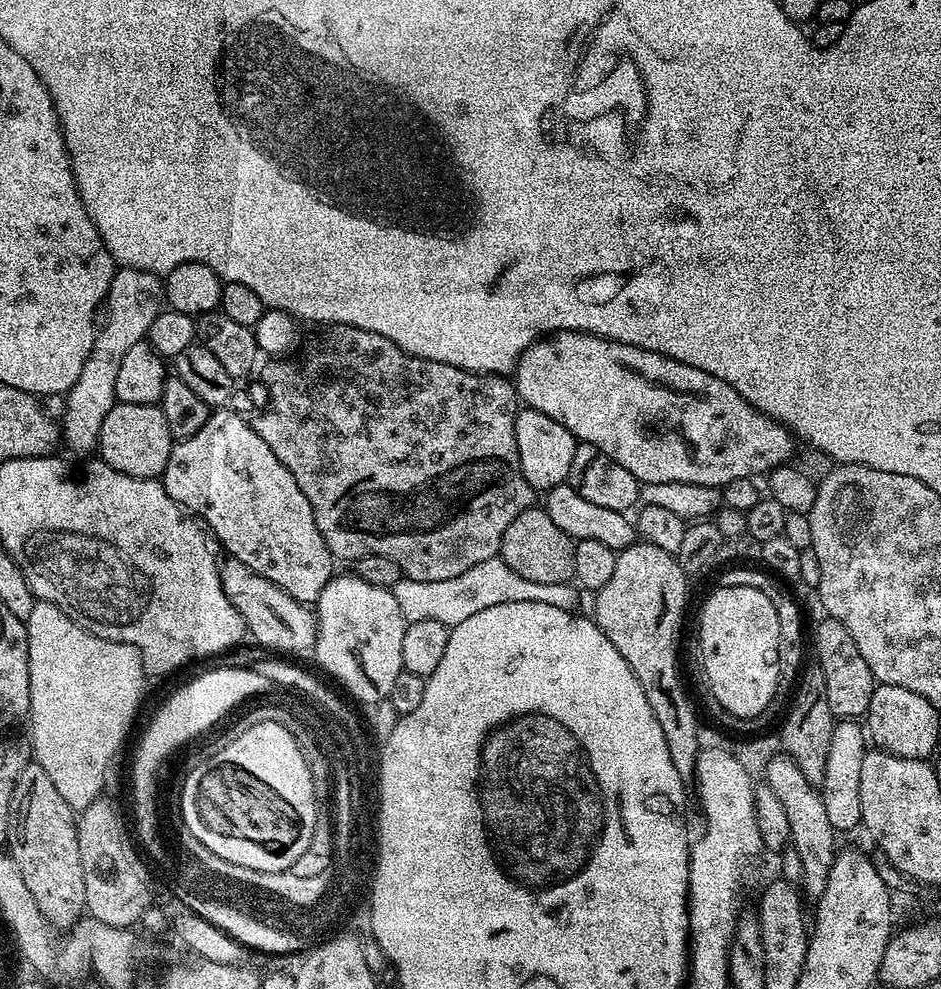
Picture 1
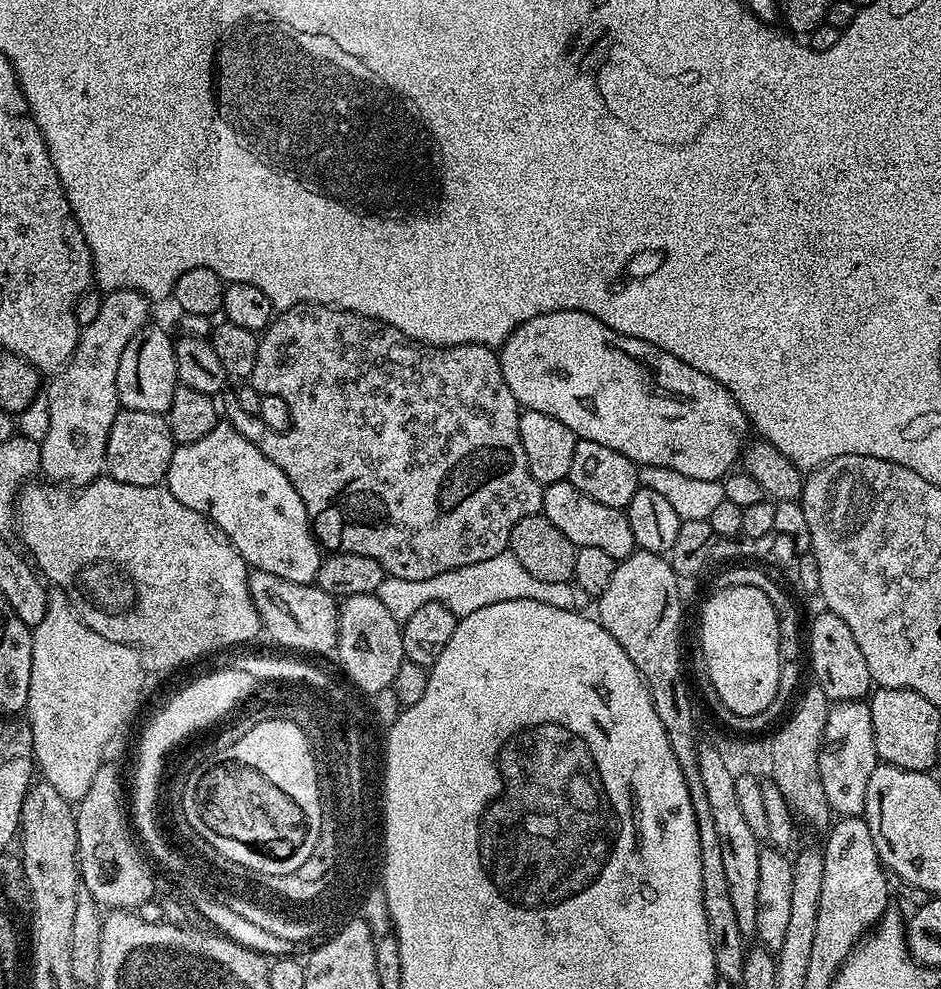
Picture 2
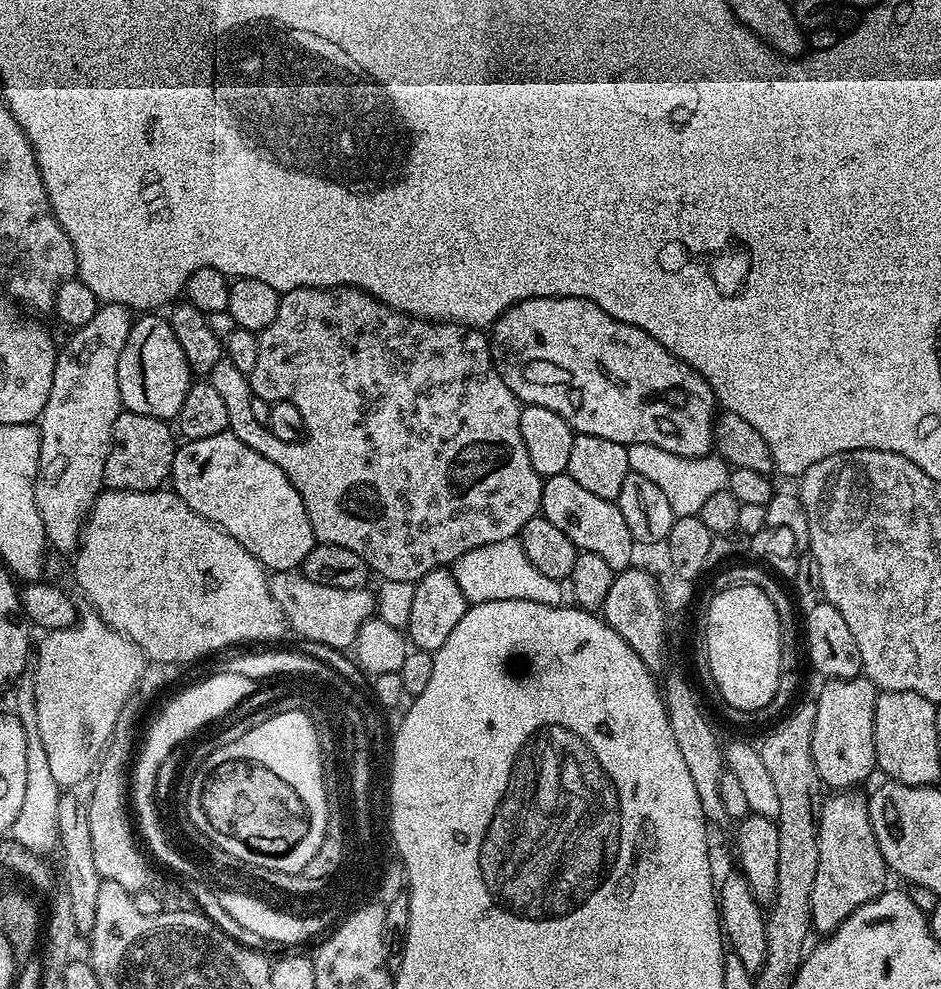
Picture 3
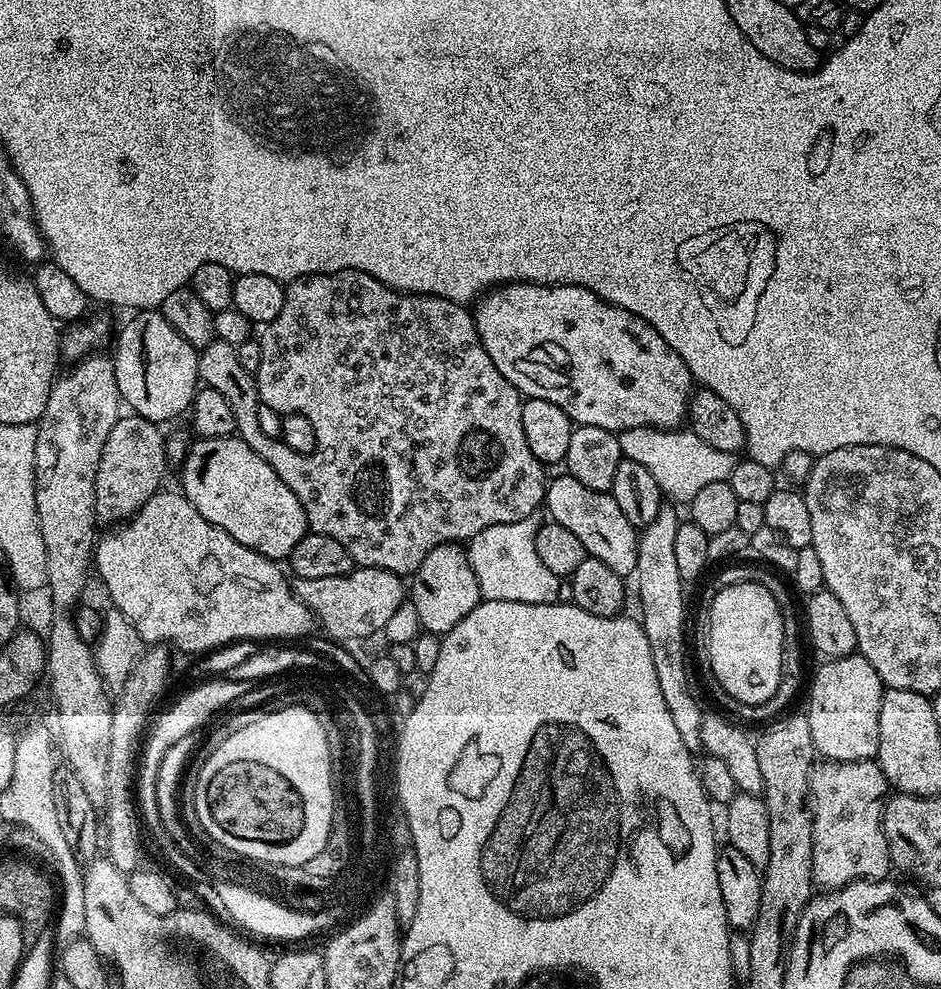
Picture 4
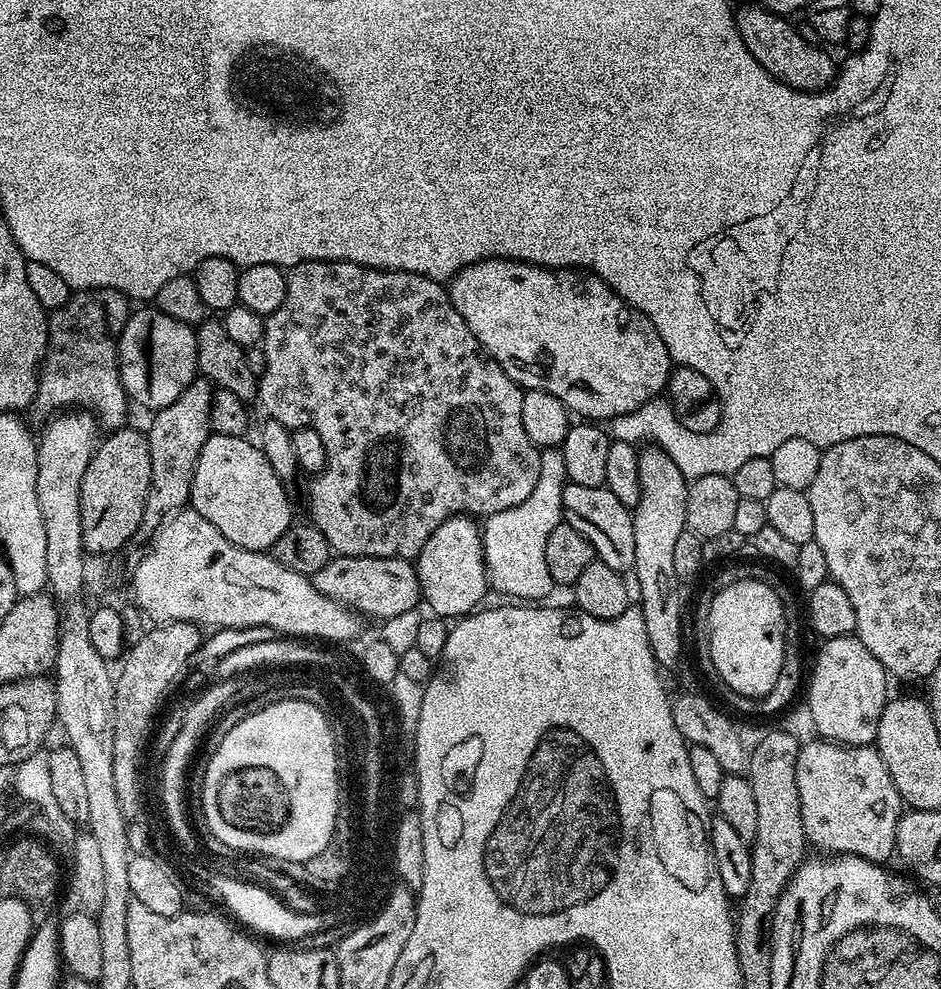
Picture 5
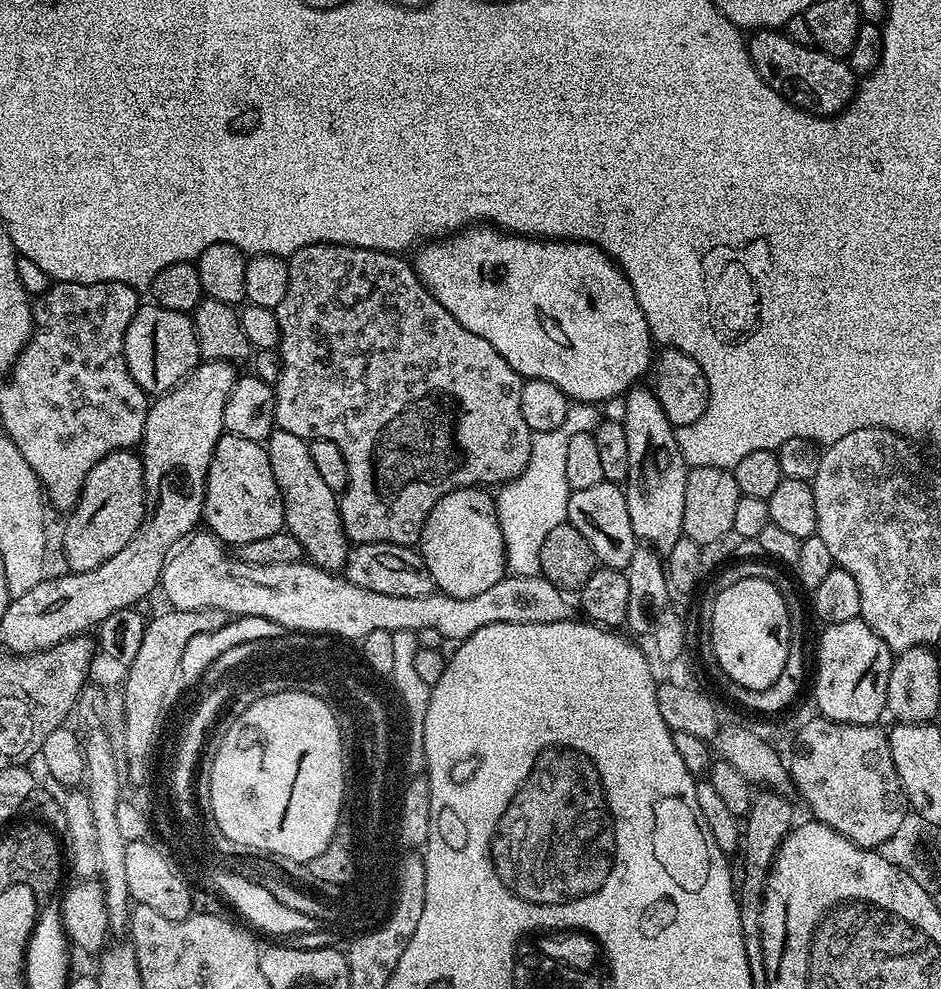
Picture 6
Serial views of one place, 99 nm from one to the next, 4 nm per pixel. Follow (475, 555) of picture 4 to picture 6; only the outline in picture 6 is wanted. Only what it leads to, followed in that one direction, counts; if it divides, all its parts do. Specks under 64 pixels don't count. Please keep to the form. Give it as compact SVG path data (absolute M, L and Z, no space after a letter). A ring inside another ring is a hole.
M564 428L533 435L530 462L518 478L509 480L495 493L496 517L504 539L506 568L513 576L539 576L542 542L554 526L568 518L564 482ZM500 492L500 493L499 493Z

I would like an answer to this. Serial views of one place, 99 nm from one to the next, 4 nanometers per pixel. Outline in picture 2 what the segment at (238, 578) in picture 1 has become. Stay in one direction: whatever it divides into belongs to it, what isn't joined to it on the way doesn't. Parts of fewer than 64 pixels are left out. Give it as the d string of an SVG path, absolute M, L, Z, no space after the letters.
M255 570L248 573L248 589L260 615L263 631L272 635L274 643L284 648L297 648L300 654L335 653L340 633L337 597L312 584L286 582L286 578Z

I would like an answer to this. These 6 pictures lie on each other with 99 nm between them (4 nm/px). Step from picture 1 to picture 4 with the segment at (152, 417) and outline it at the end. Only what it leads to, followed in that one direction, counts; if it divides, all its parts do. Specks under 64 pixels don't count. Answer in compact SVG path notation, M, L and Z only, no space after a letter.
M124 414L117 420L114 430L110 430L106 446L102 446L102 458L98 458L98 474L94 478L94 510L101 525L116 526L131 520L154 493L161 491L160 479L164 476L164 467L169 467L170 461L164 450L166 436L160 433L160 428L157 421Z

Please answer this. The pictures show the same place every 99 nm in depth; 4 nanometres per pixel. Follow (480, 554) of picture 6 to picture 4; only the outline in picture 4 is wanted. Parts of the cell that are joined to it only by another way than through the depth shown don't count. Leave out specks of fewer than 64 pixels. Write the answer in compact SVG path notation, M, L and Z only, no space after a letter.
M449 542L430 550L426 558L422 558L422 566L410 577L410 608L414 620L421 624L428 634L449 632L470 610L481 603L478 582L474 578L474 570L468 561L467 551L459 543Z

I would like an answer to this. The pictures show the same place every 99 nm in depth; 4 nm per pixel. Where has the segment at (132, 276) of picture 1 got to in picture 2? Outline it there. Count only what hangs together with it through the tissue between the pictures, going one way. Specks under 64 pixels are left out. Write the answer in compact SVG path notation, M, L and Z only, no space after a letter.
M118 290L108 292L101 302L94 322L81 327L80 337L76 343L74 354L67 364L51 377L52 385L48 388L48 429L44 432L44 440L40 446L40 472L49 481L60 486L83 486L101 479L105 471L106 442L110 434L110 426L114 426L114 418L122 410L116 379L118 378L118 362L122 362L122 350L126 350L126 342L138 334L149 323L148 307L150 301L138 290Z

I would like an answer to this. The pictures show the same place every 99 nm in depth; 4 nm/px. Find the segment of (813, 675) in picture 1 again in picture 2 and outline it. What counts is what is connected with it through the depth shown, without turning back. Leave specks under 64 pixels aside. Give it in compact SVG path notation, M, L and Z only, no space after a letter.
M809 686L803 692L804 689L795 701L796 709L794 709L795 704L791 709L792 717L790 717L790 712L787 719L771 733L770 753L773 758L773 770L770 780L771 783L776 784L791 811L799 819L801 816L806 823L824 830L830 824L830 819L828 820L830 809L826 802L826 790L822 790L822 774L818 774L818 758L820 757L820 747L824 741L830 701L827 694L818 687Z

